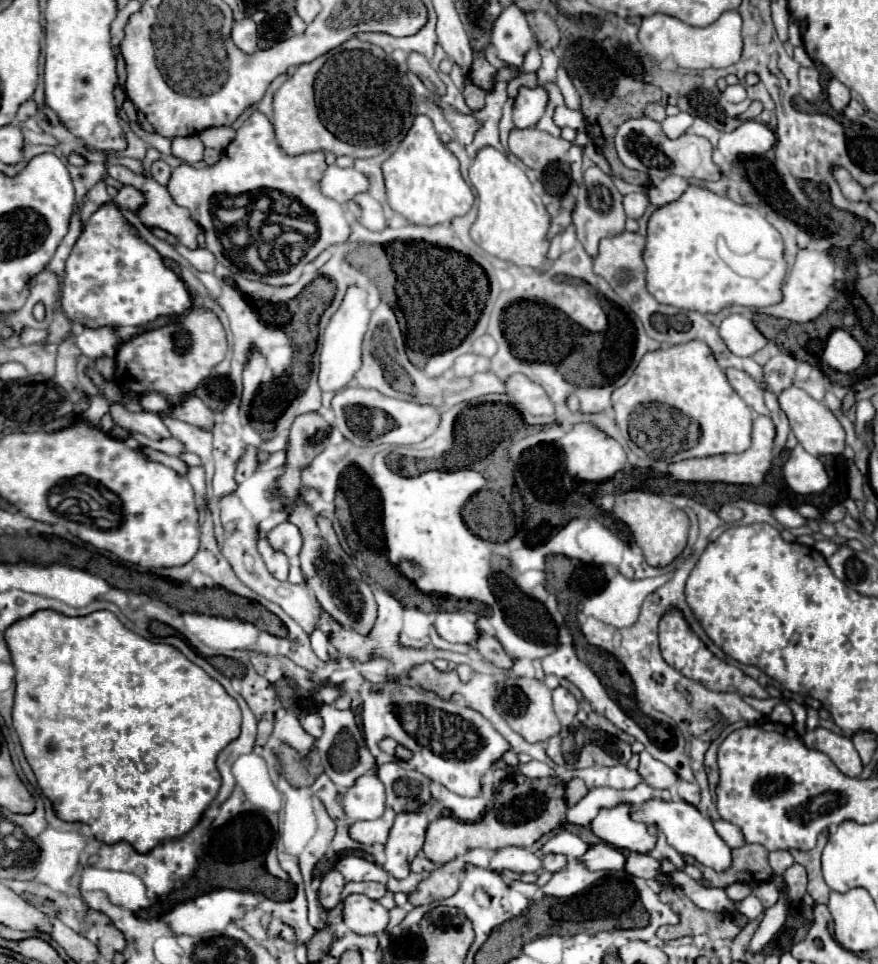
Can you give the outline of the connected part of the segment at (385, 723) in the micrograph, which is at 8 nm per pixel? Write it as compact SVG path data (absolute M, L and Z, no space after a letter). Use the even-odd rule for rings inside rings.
M398 678L382 684L364 680L360 686L360 698L364 736L378 764L396 762L406 770L418 770L426 778L440 782L460 796L478 796L482 776L488 772L492 762L502 758L502 754L508 750L508 742L476 710L442 700L432 692L418 692L412 686L402 684ZM384 738L396 740L414 756L410 760L398 760L396 756L384 754L378 746Z

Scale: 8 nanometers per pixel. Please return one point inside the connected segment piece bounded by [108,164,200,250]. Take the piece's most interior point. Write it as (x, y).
(159, 211)

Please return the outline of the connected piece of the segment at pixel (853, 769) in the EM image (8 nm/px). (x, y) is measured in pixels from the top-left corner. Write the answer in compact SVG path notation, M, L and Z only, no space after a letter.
M816 728L816 730L808 730L802 736L804 744L812 750L820 750L826 756L830 756L830 760L846 774L846 776L860 776L862 772L862 762L860 756L852 744L852 740L848 736L836 734L832 730L826 728Z

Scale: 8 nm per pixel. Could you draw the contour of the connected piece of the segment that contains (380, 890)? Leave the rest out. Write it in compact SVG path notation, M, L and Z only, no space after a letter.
M348 882L342 890L342 900L350 894L366 894L372 900L380 900L386 894L386 886L378 882Z

